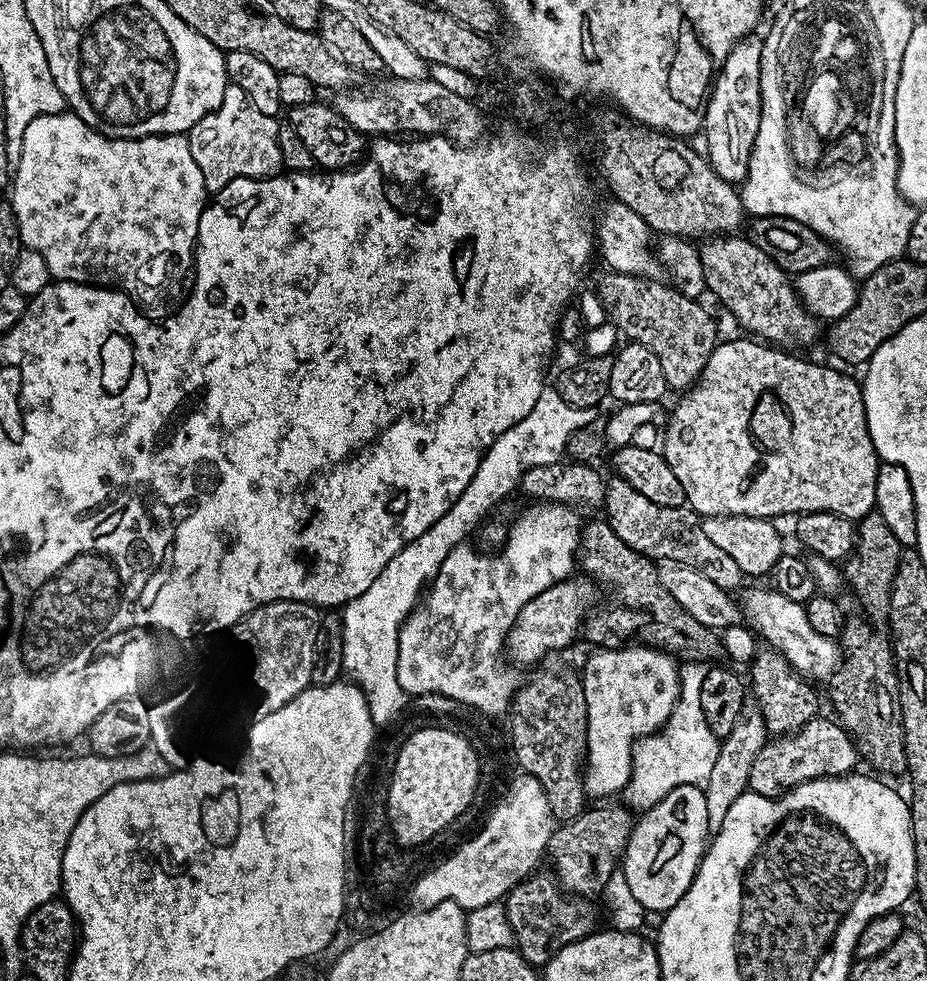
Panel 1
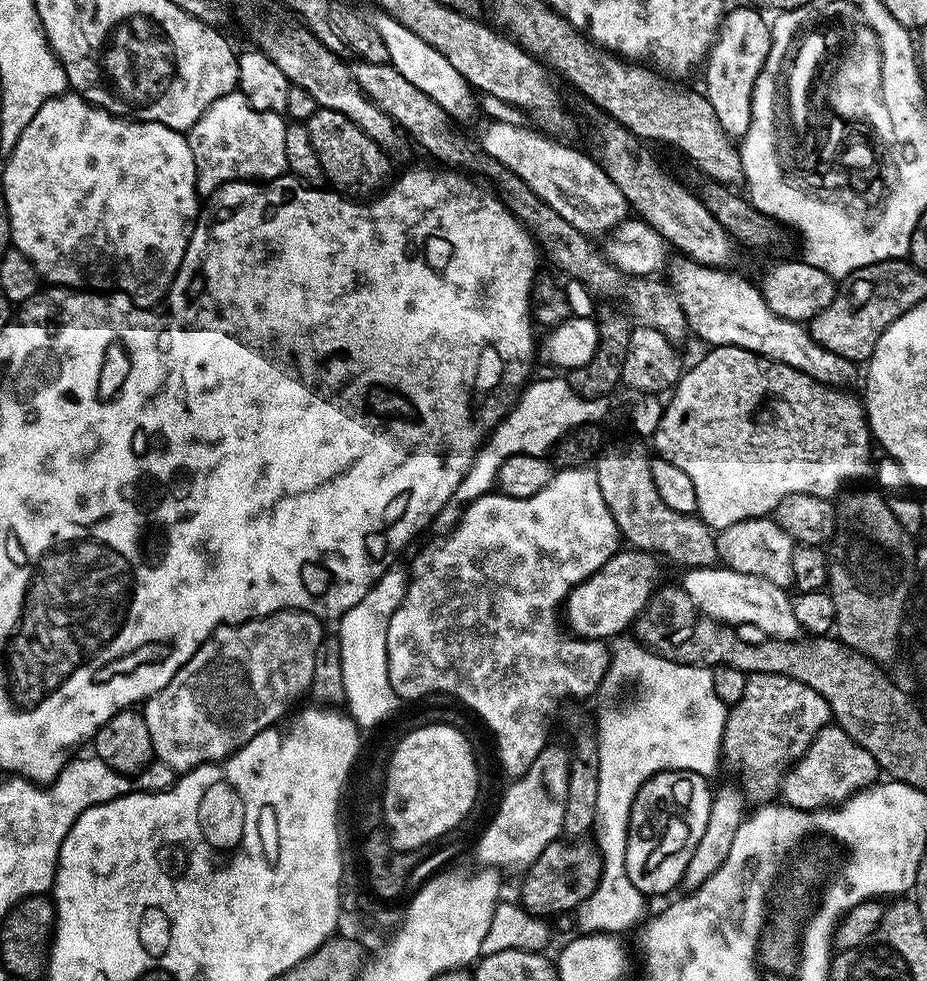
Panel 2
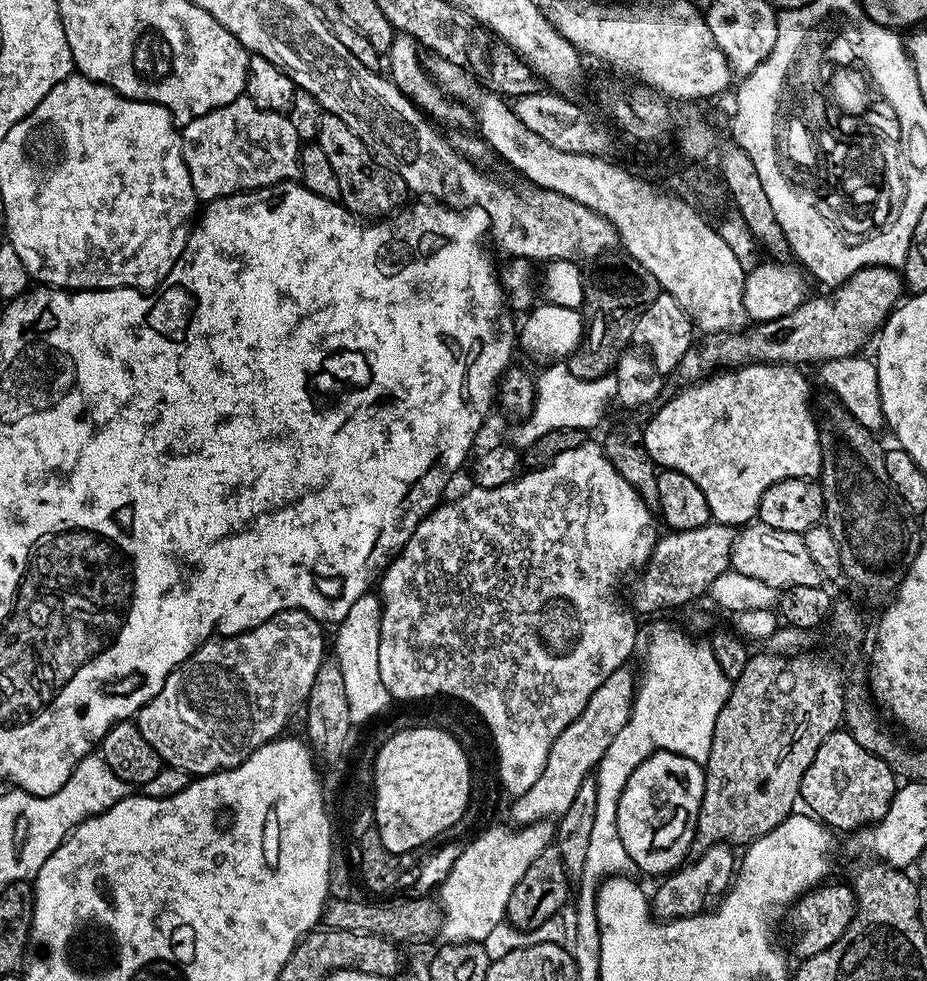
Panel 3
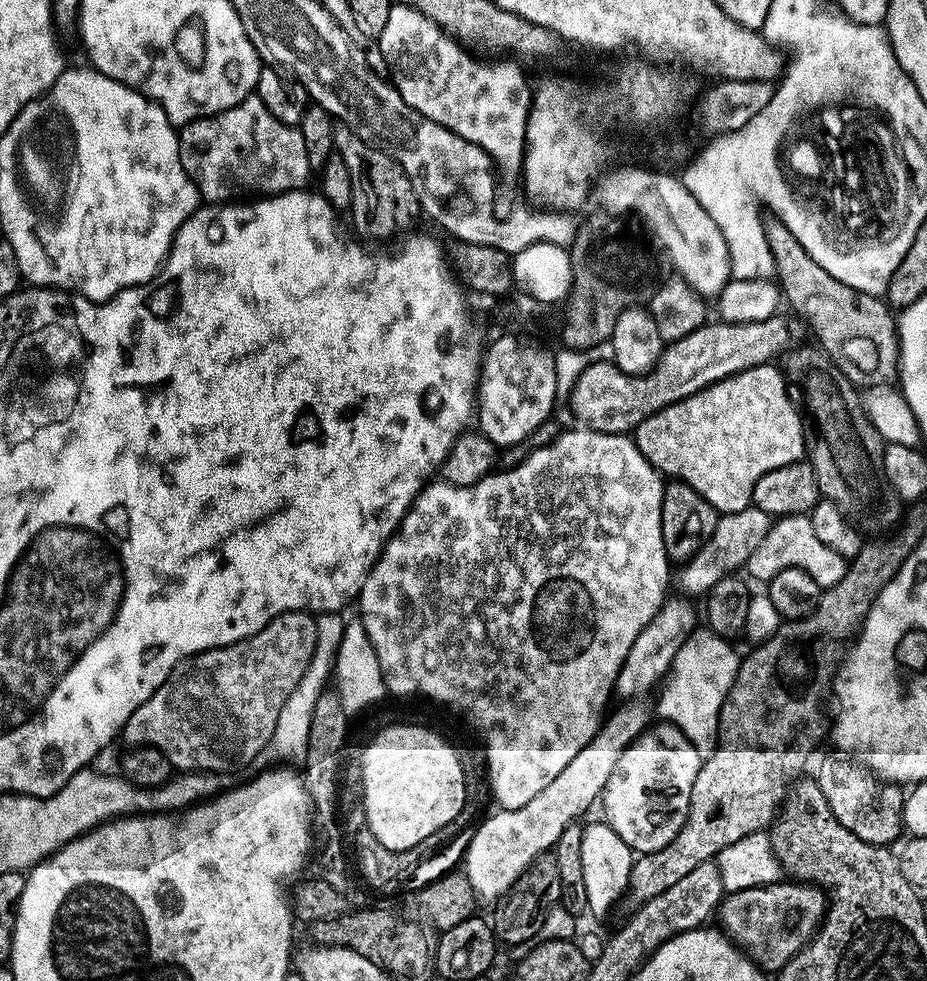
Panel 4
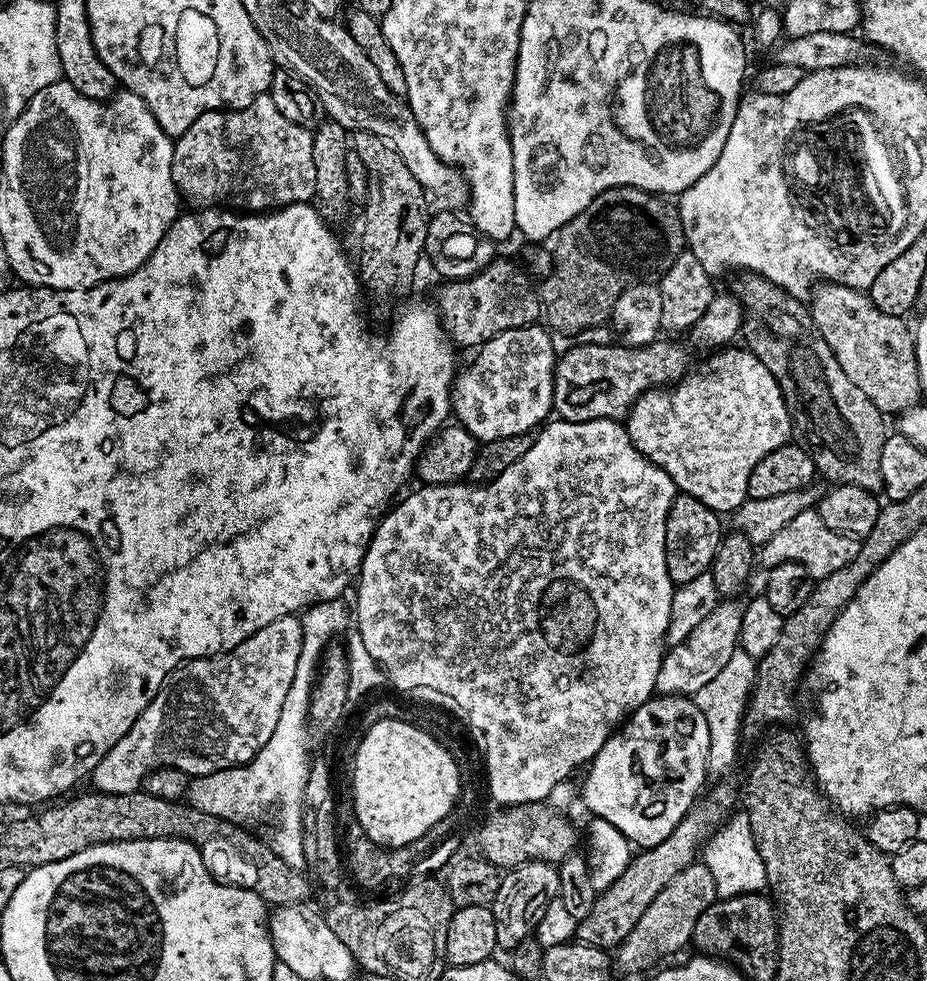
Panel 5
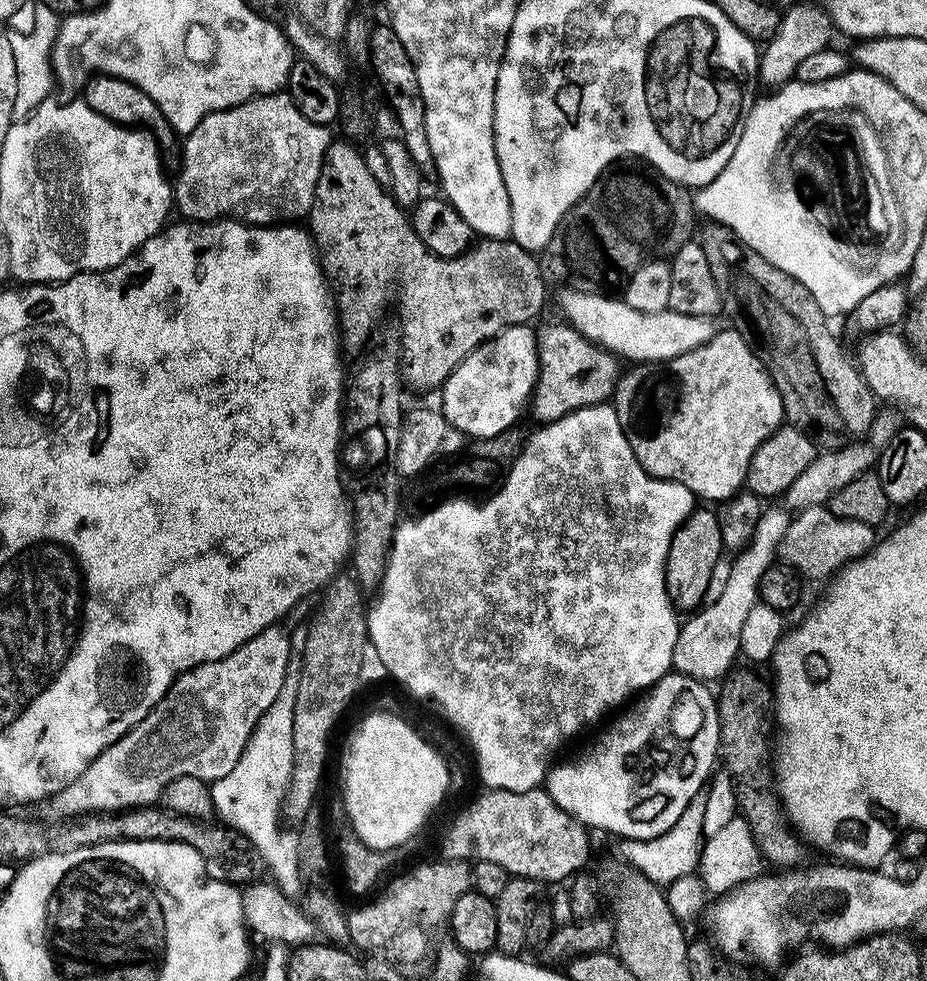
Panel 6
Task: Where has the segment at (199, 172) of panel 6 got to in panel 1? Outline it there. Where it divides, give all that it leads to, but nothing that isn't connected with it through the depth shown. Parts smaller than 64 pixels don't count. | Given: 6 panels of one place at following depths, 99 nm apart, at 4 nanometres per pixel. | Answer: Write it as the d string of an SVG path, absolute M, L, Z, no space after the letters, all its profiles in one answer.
M229 83L224 97L215 112L208 112L188 133L190 154L202 170L204 187L209 193L222 191L231 180L238 178L267 178L275 176L283 169L282 151L278 142L279 123L277 117L262 114L238 90Z

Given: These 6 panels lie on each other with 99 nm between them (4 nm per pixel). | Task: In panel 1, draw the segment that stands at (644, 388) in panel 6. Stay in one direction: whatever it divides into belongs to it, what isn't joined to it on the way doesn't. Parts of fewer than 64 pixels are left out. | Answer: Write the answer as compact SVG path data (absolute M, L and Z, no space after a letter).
M744 338L748 340L728 340L717 343L716 349L710 354L710 358L706 362L706 366L702 370L702 374L696 379L695 384L683 393L684 396L676 404L676 409L671 409L670 415L667 417L666 427L662 432L662 455L666 458L666 462L670 466L670 470L674 470L674 475L678 477L678 482L682 482L682 490L684 491L684 499L688 507L692 508L701 518L706 516L762 516L765 518L777 518L776 516L788 516L791 512L795 514L803 514L805 512L832 512L835 516L844 516L847 520L859 522L862 517L868 515L876 506L874 498L874 488L876 479L878 478L878 470L882 463L879 456L874 450L874 442L870 438L870 430L866 422L866 410L864 409L864 393L861 385L856 384L844 372L839 372L836 368L827 368L824 364L815 364L812 360L803 360L800 356L791 356L791 351L781 350L776 346L769 346L767 343L761 342L756 338Z

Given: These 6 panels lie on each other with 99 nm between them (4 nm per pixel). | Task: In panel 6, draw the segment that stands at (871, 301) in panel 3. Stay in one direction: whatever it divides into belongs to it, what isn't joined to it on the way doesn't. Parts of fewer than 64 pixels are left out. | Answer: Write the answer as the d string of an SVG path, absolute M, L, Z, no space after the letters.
M559 323L544 324L535 329L538 378L530 409L532 408L540 422L558 420L572 411L582 410L583 407L611 401L622 375L621 361L613 353L588 340L567 323Z

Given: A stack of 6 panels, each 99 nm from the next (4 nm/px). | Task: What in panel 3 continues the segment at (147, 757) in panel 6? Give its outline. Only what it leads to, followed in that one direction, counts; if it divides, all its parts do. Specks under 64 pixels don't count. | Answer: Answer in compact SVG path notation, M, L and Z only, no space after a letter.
M292 608L289 612L274 614L266 622L236 636L221 635L220 640L205 640L169 674L158 695L140 709L134 723L142 730L142 738L158 750L167 767L180 768L193 777L237 768L254 754L254 750L277 739L287 726L292 711L305 703L319 666L326 659L323 630L321 621Z

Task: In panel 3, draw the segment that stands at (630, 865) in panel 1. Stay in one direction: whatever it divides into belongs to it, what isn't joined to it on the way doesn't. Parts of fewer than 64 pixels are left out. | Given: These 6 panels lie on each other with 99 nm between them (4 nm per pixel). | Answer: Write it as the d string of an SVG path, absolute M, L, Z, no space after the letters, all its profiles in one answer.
M656 752L646 758L646 762L630 774L618 802L618 834L622 838L622 846L626 846L629 861L657 878L680 868L685 863L688 847L693 847L696 838L696 823L703 797L704 770L701 764L673 752Z

